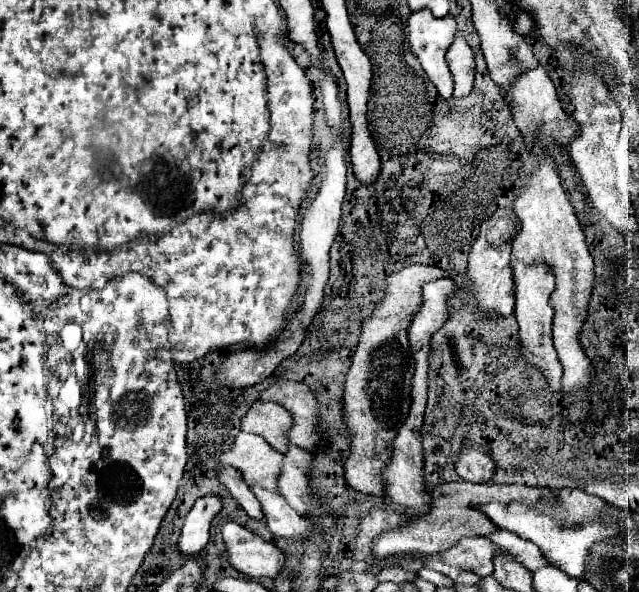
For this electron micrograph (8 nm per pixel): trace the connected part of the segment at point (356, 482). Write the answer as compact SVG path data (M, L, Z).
M413 264L389 276L387 292L381 304L373 310L371 318L363 322L359 346L353 356L353 364L345 382L343 412L351 430L353 446L349 460L345 462L347 484L363 494L385 496L381 486L381 466L389 462L389 442L397 436L401 422L405 422L411 406L411 380L413 380L413 354L409 350L409 318L421 308L421 286L425 282L447 278L443 268Z

